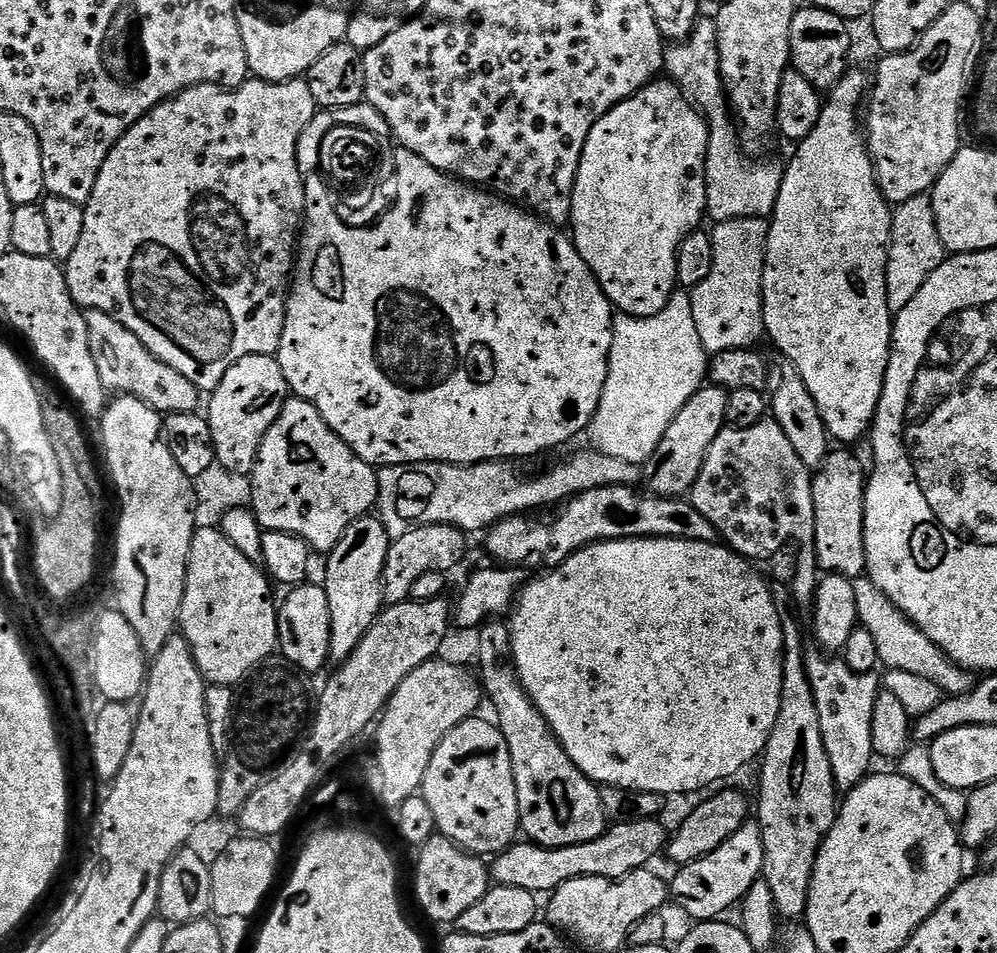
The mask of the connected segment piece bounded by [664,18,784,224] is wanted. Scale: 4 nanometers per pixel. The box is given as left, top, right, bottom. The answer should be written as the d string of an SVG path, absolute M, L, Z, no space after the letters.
M702 18L696 23L687 40L665 47L664 72L667 79L673 80L679 86L684 97L708 122L707 219L721 224L738 218L771 217L778 202L778 190L782 186L784 168L776 164L755 164L744 157L744 148L740 145L742 136L728 103L728 91L724 89L715 19Z

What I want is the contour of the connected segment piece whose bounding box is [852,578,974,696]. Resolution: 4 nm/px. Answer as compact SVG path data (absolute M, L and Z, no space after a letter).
M856 578L852 580L852 585L854 586L854 602L858 602L859 627L870 630L874 642L878 645L880 664L885 669L906 670L910 674L918 674L918 678L930 678L930 682L938 685L941 693L948 696L962 695L963 692L968 692L973 688L973 673L959 668L954 661L949 660L946 653L937 644L930 642L930 638L926 638L926 634L922 634L918 626L914 626L914 622L910 622L910 618L906 618L906 614L902 614L902 610L898 610L898 606L894 606L894 602L890 602L890 598L886 598L886 594L882 594L882 590L878 590L878 586L872 580Z

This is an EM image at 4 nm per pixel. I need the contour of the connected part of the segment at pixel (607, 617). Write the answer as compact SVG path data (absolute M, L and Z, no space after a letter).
M630 538L630 539L629 539L629 540L599 540L599 542L598 542L598 543L596 543L596 544L588 544L588 545L586 545L586 546L585 546L585 548L583 548L583 549L582 549L582 550L578 550L578 551L577 551L577 552L575 552L575 553L574 553L574 555L572 555L572 556L568 556L568 557L567 557L567 558L566 558L566 562L562 562L562 563L561 563L561 564L559 564L559 566L557 566L557 567L556 567L556 568L553 568L553 569L551 569L551 570L548 570L548 571L545 571L545 572L544 572L544 573L543 573L543 574L544 574L544 575L545 575L545 576L540 576L540 577L538 577L538 578L537 578L537 580L532 580L532 579L529 579L529 580L528 580L528 581L527 581L527 583L525 583L525 585L524 585L524 587L523 587L523 588L521 588L521 589L520 589L520 591L519 591L519 593L518 593L518 599L517 599L517 600L516 600L516 601L515 601L515 604L514 604L514 607L513 607L513 609L512 609L512 611L511 611L511 613L510 613L510 627L511 627L511 629L512 629L512 645L513 645L513 646L514 646L514 658L515 658L515 659L516 659L516 669L517 669L517 670L518 670L518 674L519 674L519 675L520 675L520 682L521 682L521 684L523 684L523 686L524 686L524 688L525 688L525 690L527 690L527 692L528 692L528 697L530 697L530 699L532 699L532 701L533 701L533 702L534 702L534 706L535 706L535 707L536 707L536 709L538 709L538 711L539 711L539 712L541 712L541 713L542 713L542 714L543 714L543 715L544 715L544 717L545 717L545 718L546 718L546 722L547 722L547 723L548 723L548 724L549 724L549 726L551 726L551 727L552 727L552 733L554 733L554 734L555 734L555 735L556 735L556 737L558 737L558 739L559 739L559 740L560 740L560 745L562 745L562 747L564 747L564 749L565 749L565 750L566 750L566 754L570 754L570 762L574 762L574 766L578 766L578 770L582 770L582 774L586 774L586 778L590 778L590 779L591 779L591 780L592 780L592 782L593 782L593 784L595 784L595 785L597 785L597 786L618 786L618 787L619 787L619 788L623 788L623 789L625 789L625 790L627 790L627 791L628 791L628 792L656 792L656 793L657 793L657 794L659 794L659 795L660 795L660 796L662 796L662 797L665 797L665 798L671 798L671 796L684 796L684 795L686 795L686 794L687 794L687 792L700 792L700 791L701 791L701 792L700 792L700 793L703 793L703 792L704 792L704 791L705 791L705 790L708 790L708 789L711 789L711 788L712 788L712 787L713 787L713 786L716 786L716 785L712 785L712 786L711 786L711 784L716 784L716 783L718 783L718 782L719 782L719 780L728 780L728 779L730 779L730 778L731 778L731 776L736 776L736 775L738 775L738 774L739 774L739 772L740 772L740 771L742 771L742 770L743 770L743 768L744 768L744 767L746 767L746 766L747 766L747 764L748 764L748 763L750 763L750 762L751 762L751 760L752 760L752 759L754 759L754 758L755 758L755 756L756 756L756 759L757 759L757 757L759 757L759 756L760 756L760 755L761 755L761 753L763 753L763 750L764 750L764 748L765 748L765 746L767 746L767 745L768 745L768 739L769 739L769 738L770 738L770 734L771 734L771 733L772 733L772 731L773 731L773 730L774 730L774 726L775 726L775 725L776 725L776 723L777 723L777 722L778 722L778 710L779 710L779 709L780 709L780 703L781 703L781 702L782 702L782 670L783 670L783 669L784 669L784 631L783 631L783 630L782 630L782 622L781 622L781 621L780 621L780 619L779 619L779 618L778 618L778 610L777 610L777 609L776 609L776 606L775 606L775 604L774 604L774 598L773 598L773 597L772 597L772 589L771 589L771 587L770 587L770 584L769 584L769 581L768 581L768 580L767 580L767 582L766 582L766 581L764 581L764 580L763 580L763 578L762 578L762 577L760 577L760 576L759 576L759 574L758 574L758 573L756 573L756 568L757 568L757 565L756 565L756 564L755 564L755 563L753 563L753 561L751 561L751 560L749 560L749 559L745 559L745 558L743 558L743 557L742 557L742 556L740 556L740 555L739 555L739 553L737 553L737 552L736 552L736 551L732 551L732 549L731 549L731 548L730 548L730 547L728 547L728 546L725 546L725 545L724 545L724 544L723 544L723 543L720 543L720 542L694 542L694 541L693 541L693 540L671 540L671 539L670 539L670 538Z

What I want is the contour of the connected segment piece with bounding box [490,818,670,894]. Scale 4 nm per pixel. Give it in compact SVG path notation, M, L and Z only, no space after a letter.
M659 819L651 820L626 820L613 823L605 827L604 833L590 842L578 842L574 846L562 846L561 848L544 848L540 844L531 842L513 843L504 849L491 861L490 876L496 884L502 886L518 886L525 888L537 894L551 894L555 892L558 886L570 882L574 878L610 878L611 880L620 880L626 874L630 874L639 868L649 867L656 855L665 851L666 845L670 839L669 829L664 829L660 825Z

